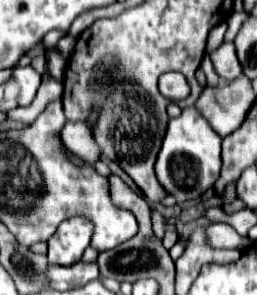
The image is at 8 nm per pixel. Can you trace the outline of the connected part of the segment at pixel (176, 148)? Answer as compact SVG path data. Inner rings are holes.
M184 108L178 118L168 122L168 130L158 152L156 176L162 188L176 198L178 204L200 198L220 176L220 136L210 128L208 120L196 108Z

